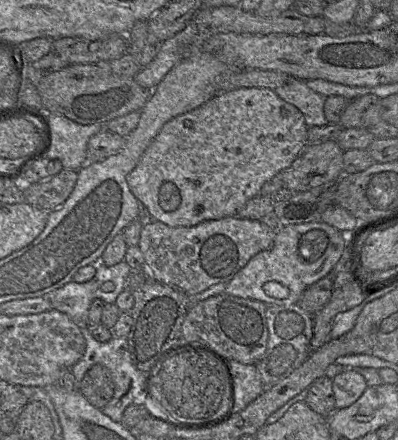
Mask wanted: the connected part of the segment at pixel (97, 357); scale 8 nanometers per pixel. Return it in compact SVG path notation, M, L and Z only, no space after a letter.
M89 327L82 328L81 331L86 341L86 349L83 356L70 368L70 371L75 379L80 382L85 373L95 364L101 364L108 369L114 383L114 394L101 410L113 421L121 423L126 407L143 397L142 387L145 373L138 370L132 363L127 337L113 336L107 342L99 342L93 338Z

